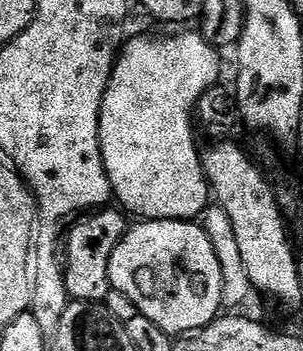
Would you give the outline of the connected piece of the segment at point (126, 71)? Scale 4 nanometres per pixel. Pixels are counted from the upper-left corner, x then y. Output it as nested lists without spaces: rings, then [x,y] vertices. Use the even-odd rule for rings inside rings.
[[[198,32],[171,34],[168,38],[128,37],[124,41],[101,104],[99,143],[114,201],[128,215],[136,214],[134,217],[139,220],[186,222],[198,219],[207,209],[209,187],[207,177],[203,175],[200,147],[195,147],[196,127],[193,125],[193,115],[199,98],[207,91],[209,79],[195,62],[211,62],[215,54],[216,47],[208,44]]]

